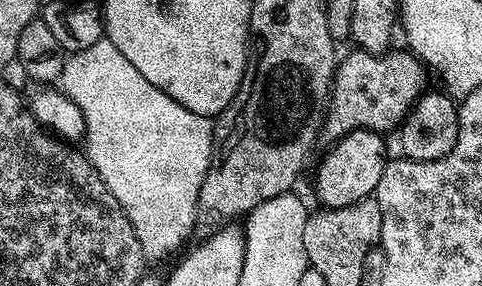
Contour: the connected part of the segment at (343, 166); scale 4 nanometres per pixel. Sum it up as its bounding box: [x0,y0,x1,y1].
[315,130,389,210]

